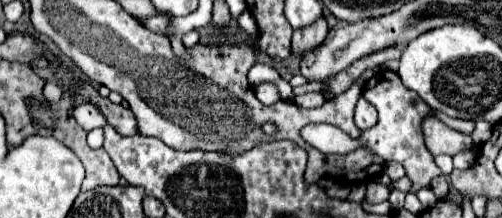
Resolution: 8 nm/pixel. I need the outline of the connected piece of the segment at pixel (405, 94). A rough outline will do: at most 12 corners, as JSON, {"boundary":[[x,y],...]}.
{"boundary":[[376,72],[364,96],[378,122],[358,146],[398,162],[410,192],[442,174],[424,144],[430,106],[398,74]]}

